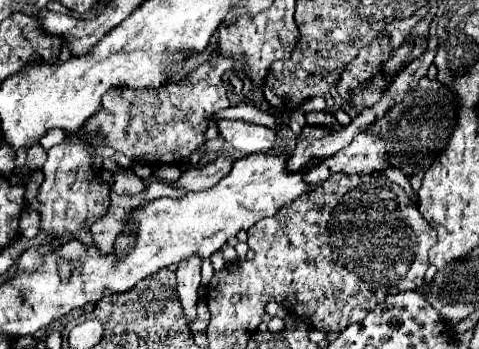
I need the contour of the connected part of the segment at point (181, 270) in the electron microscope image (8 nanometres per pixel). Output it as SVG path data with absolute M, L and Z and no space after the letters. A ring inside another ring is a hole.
M190 257L184 259L176 269L176 291L180 305L184 307L184 317L188 323L196 319L196 303L198 303L198 287L200 287L200 259Z

